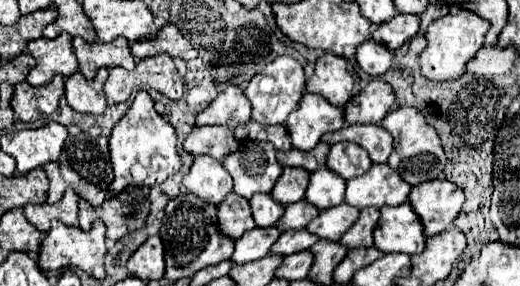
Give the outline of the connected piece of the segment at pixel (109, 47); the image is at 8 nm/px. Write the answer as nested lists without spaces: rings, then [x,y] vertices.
[[[80,38],[72,40],[74,44],[74,52],[80,64],[80,72],[86,78],[94,78],[98,68],[114,68],[114,66],[122,66],[122,68],[134,68],[134,58],[130,54],[130,46],[128,40],[124,38],[116,38],[108,44],[96,42],[96,44],[88,44]]]

